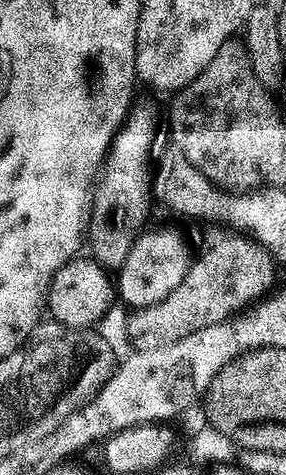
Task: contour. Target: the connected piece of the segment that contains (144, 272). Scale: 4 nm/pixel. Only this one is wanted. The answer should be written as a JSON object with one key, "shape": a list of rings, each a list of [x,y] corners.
{"shape":[[[170,228],[150,231],[143,231],[139,235],[132,250],[128,250],[128,258],[124,258],[122,267],[116,272],[117,295],[124,303],[130,304],[131,309],[152,306],[156,302],[168,298],[168,294],[172,294],[172,290],[176,290],[176,286],[180,286],[184,274],[188,274],[192,263],[190,248],[180,233],[173,232]]]}

